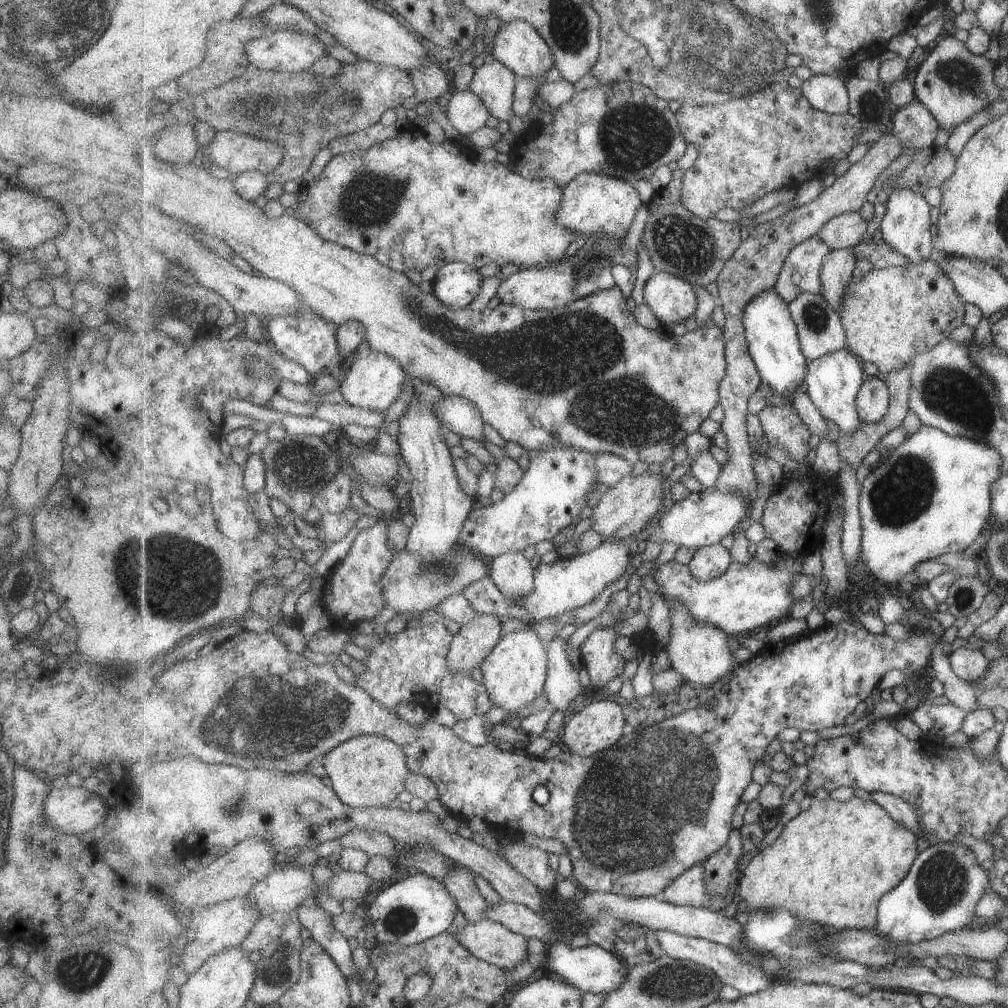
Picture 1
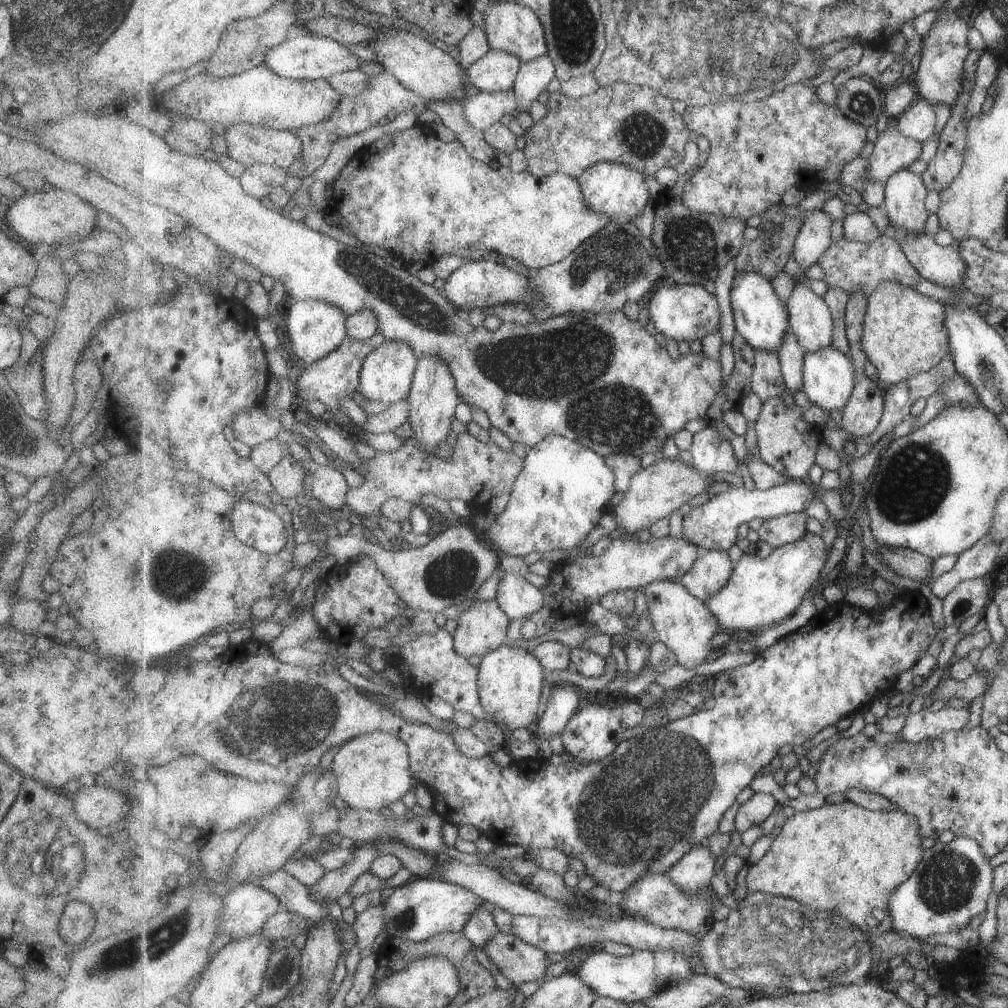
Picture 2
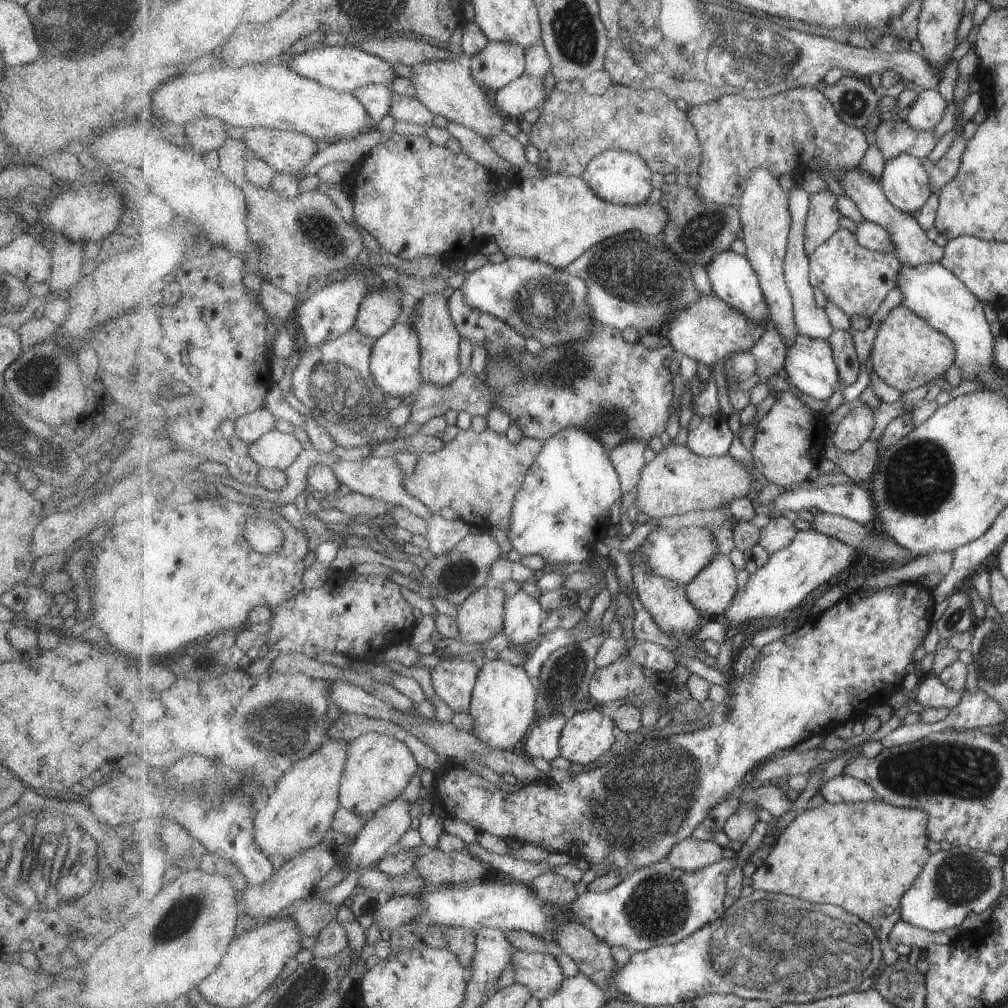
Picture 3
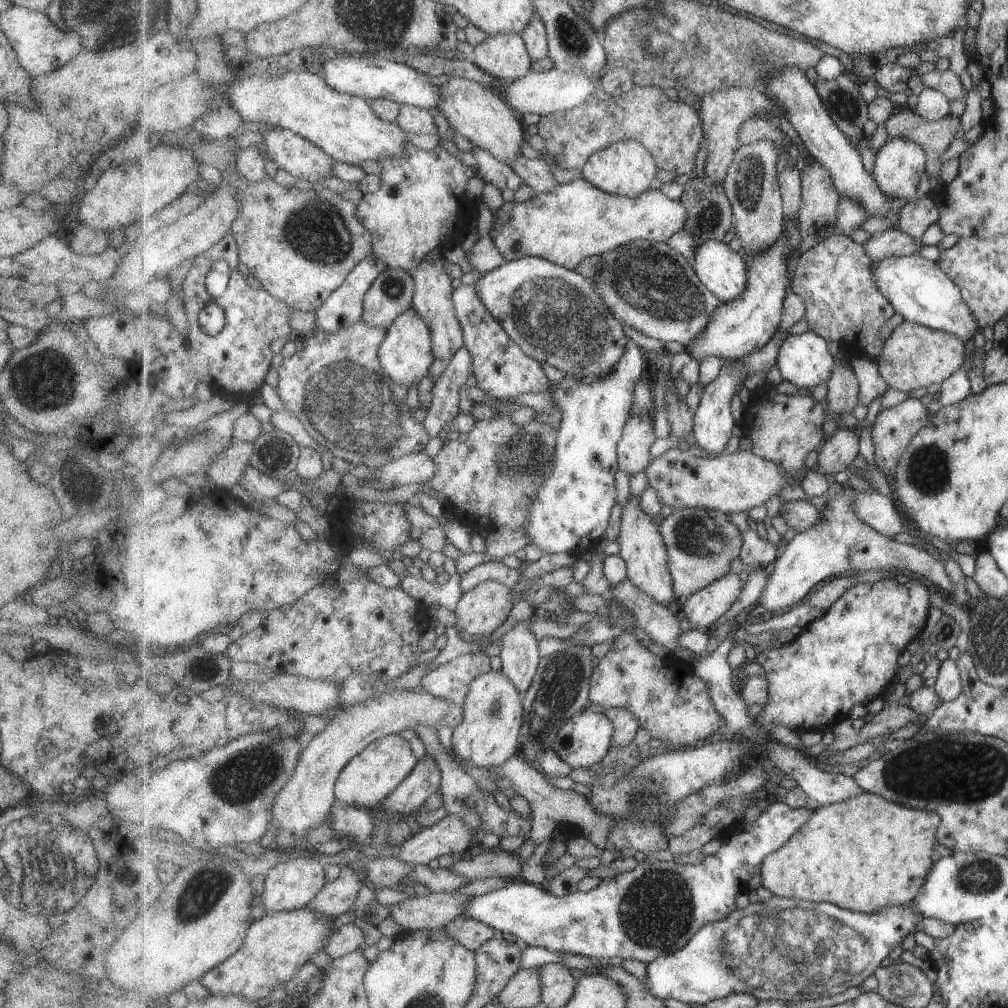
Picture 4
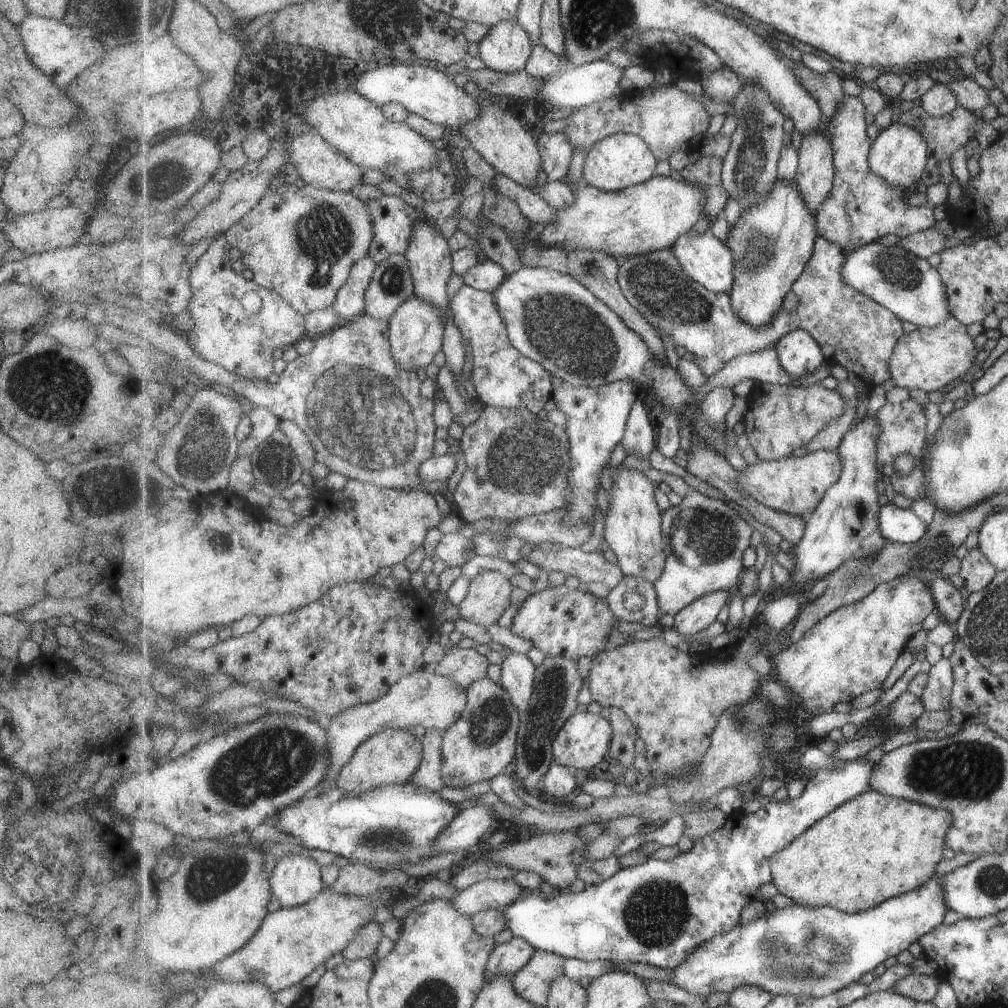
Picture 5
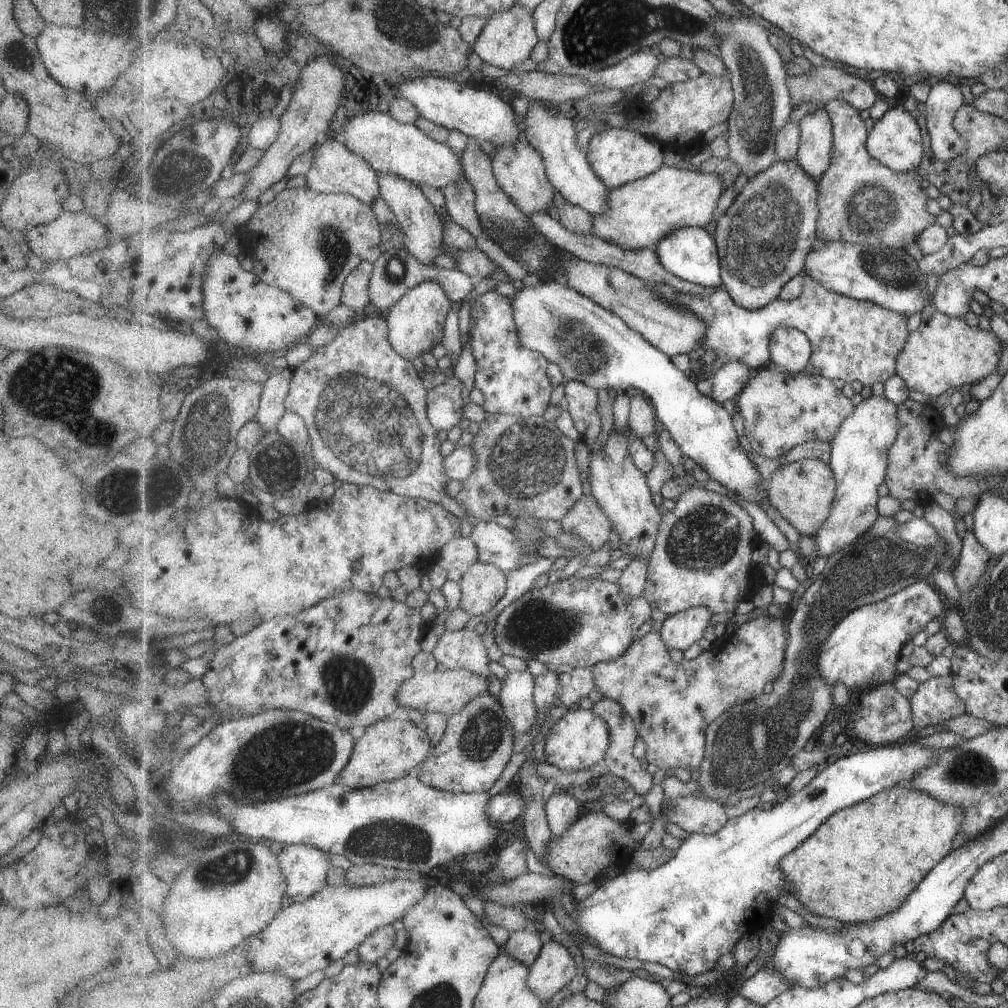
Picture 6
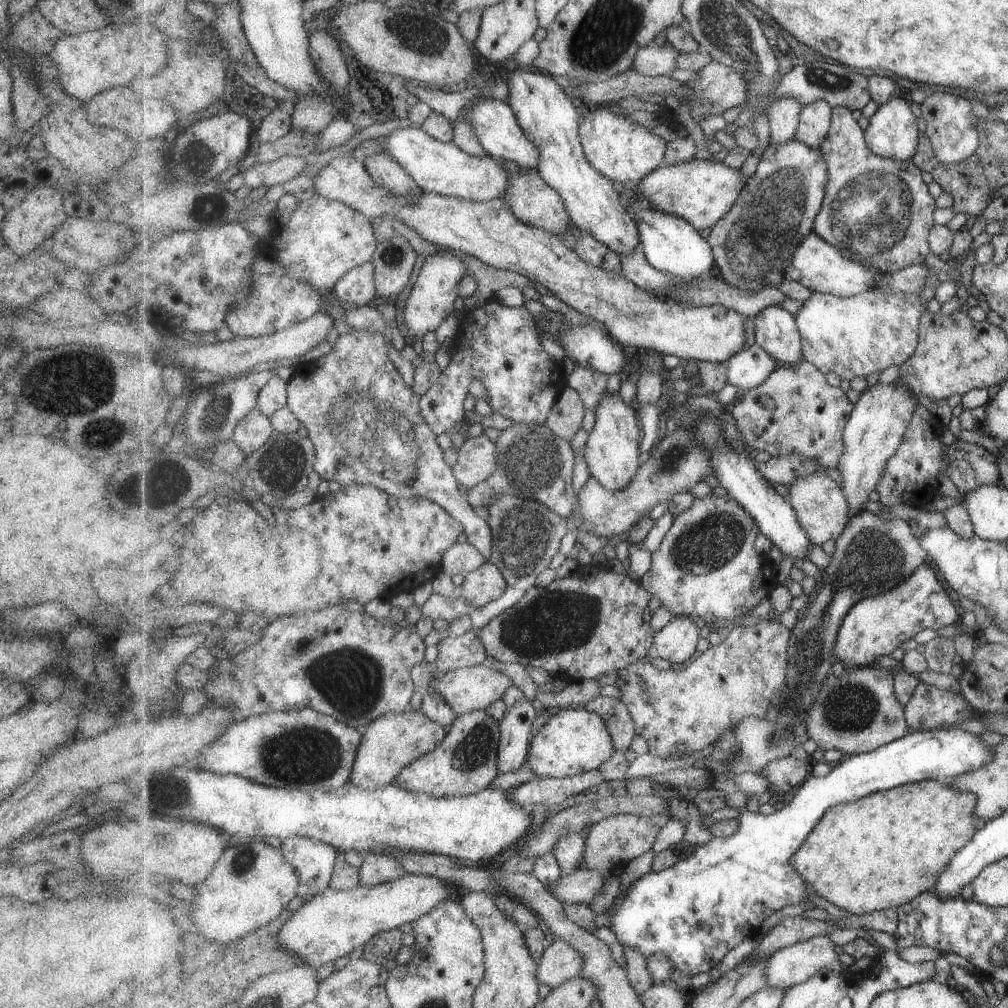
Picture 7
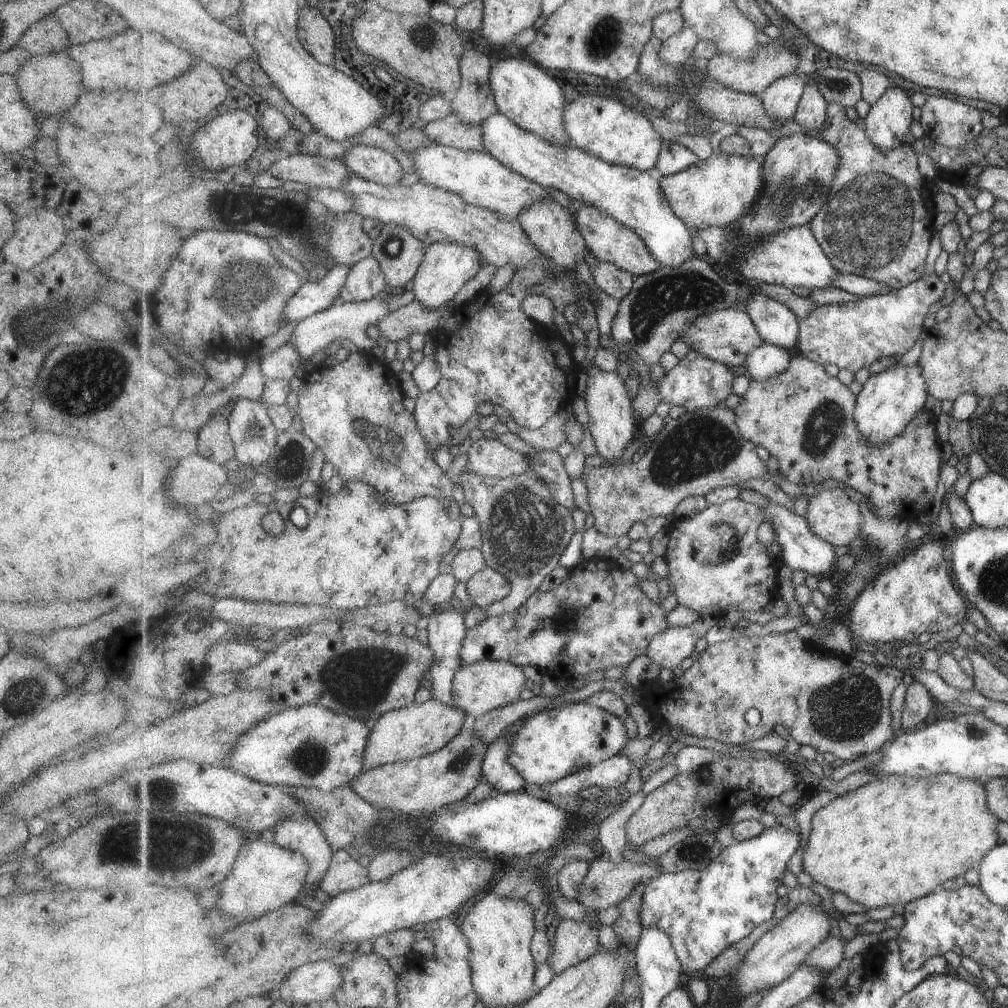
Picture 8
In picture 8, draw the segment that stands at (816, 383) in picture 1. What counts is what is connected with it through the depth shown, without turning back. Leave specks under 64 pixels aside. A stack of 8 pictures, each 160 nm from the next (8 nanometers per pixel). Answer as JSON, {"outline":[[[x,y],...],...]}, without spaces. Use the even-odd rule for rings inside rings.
{"outline":[[[757,293],[746,302],[746,311],[755,321],[765,343],[790,349],[800,339],[800,319],[785,303],[771,298],[768,294]]]}

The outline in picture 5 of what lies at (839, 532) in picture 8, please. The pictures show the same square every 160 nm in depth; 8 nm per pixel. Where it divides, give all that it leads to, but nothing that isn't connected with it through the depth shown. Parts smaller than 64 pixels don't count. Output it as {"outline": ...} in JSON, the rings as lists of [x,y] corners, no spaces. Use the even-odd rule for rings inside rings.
{"outline":[[[819,449],[799,457],[785,457],[778,461],[763,461],[747,466],[744,474],[740,474],[742,491],[765,506],[796,517],[803,517],[806,522],[818,508],[819,503],[826,496],[827,490],[841,478],[843,463],[835,451]]]}

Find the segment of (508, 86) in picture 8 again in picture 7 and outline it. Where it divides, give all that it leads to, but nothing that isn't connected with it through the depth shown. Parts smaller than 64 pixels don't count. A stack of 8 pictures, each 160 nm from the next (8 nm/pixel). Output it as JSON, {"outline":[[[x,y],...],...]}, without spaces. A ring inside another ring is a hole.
{"outline":[[[519,67],[508,77],[511,92],[509,102],[515,110],[518,124],[526,138],[537,144],[541,160],[540,176],[559,192],[572,222],[585,232],[595,234],[597,240],[620,256],[629,256],[641,247],[641,234],[634,216],[627,210],[617,184],[603,176],[591,165],[581,139],[580,114],[577,97],[553,80],[551,75],[537,72],[533,67]]]}

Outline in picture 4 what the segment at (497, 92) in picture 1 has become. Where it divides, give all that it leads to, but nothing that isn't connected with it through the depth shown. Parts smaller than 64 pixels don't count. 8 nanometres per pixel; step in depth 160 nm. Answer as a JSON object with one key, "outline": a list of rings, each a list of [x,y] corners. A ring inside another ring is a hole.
{"outline":[[[497,33],[474,49],[474,61],[493,78],[516,81],[532,70],[533,58],[521,33]]]}

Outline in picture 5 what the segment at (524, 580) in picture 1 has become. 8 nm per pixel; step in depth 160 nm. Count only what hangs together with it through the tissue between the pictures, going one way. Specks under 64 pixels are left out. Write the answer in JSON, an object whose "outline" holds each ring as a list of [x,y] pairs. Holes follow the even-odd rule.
{"outline":[[[511,652],[502,663],[499,683],[509,691],[521,714],[530,708],[535,692],[536,670],[535,664],[525,654]]]}

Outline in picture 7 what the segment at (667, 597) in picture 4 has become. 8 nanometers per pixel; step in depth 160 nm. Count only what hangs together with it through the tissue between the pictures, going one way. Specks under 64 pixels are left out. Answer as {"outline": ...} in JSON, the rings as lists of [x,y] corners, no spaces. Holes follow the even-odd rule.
{"outline":[[[607,394],[601,398],[596,410],[596,423],[586,447],[585,462],[590,474],[593,474],[603,488],[609,492],[623,492],[635,482],[641,462],[639,462],[639,444],[642,441],[642,428],[635,405],[630,405],[619,394]]]}

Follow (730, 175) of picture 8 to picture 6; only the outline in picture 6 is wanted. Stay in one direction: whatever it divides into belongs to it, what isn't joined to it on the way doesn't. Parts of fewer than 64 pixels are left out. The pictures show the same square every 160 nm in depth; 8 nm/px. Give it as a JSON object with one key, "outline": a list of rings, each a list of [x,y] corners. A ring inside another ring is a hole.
{"outline":[[[663,165],[649,177],[612,189],[610,209],[604,215],[593,215],[592,234],[626,249],[655,248],[675,229],[714,224],[714,214],[725,190],[721,175]]]}

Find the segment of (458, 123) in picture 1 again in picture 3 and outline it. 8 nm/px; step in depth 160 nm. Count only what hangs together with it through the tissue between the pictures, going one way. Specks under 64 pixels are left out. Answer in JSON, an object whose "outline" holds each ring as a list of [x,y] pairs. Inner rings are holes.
{"outline":[[[524,74],[500,91],[492,93],[492,96],[501,114],[509,118],[522,117],[535,107],[543,106],[552,92],[553,90],[550,94],[545,92],[543,79]]]}

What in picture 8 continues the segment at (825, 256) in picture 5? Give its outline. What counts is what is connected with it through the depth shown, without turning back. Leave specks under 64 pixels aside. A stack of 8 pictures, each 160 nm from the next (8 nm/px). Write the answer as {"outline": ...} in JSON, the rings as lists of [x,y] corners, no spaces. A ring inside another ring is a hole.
{"outline":[[[935,230],[930,254],[927,257],[927,272],[919,280],[885,294],[863,297],[859,301],[818,306],[807,318],[800,319],[799,350],[807,358],[820,362],[823,366],[836,364],[837,367],[846,368],[853,374],[859,372],[863,367],[870,368],[877,359],[883,357],[900,358],[905,352],[909,352],[915,346],[915,342],[919,340],[921,332],[925,332],[923,327],[925,318],[931,311],[935,310],[943,298],[945,284],[935,274],[935,262],[937,262],[941,252],[943,252],[942,238],[940,231]]]}

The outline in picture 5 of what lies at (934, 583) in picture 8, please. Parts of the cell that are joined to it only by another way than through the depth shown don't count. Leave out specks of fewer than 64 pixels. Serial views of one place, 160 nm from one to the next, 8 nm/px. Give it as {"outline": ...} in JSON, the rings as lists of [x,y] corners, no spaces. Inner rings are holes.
{"outline":[[[907,575],[880,584],[869,596],[832,612],[799,642],[772,656],[773,676],[800,697],[812,716],[830,713],[839,702],[850,703],[867,690],[883,688],[907,642],[935,608],[934,591],[922,578]]]}

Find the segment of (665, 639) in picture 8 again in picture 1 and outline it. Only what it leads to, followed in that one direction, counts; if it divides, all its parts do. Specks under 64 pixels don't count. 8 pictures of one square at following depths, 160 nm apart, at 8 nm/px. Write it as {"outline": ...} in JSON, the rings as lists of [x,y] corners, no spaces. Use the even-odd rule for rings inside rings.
{"outline":[[[719,543],[696,549],[688,565],[697,580],[707,582],[722,577],[733,561],[731,552]]]}

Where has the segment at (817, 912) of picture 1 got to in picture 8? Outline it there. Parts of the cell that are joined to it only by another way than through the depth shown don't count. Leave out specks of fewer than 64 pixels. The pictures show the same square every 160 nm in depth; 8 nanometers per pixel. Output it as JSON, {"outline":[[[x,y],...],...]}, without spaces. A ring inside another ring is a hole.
{"outline":[[[951,773],[936,774],[927,778],[903,775],[889,776],[889,778],[874,780],[854,791],[836,796],[828,805],[821,807],[813,815],[810,836],[807,845],[803,848],[802,870],[807,872],[814,882],[826,886],[835,894],[843,892],[850,900],[868,906],[870,909],[877,906],[887,906],[887,904],[901,906],[940,890],[940,886],[945,880],[955,878],[955,876],[963,876],[966,870],[979,864],[987,852],[999,844],[997,831],[995,831],[998,822],[995,814],[988,809],[987,792],[981,781],[961,778],[959,775]]]}

